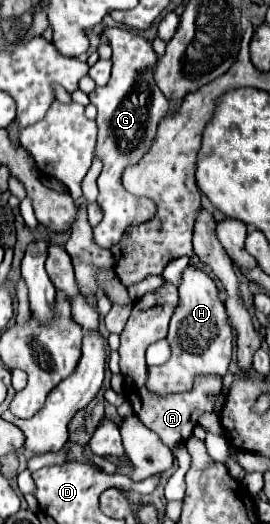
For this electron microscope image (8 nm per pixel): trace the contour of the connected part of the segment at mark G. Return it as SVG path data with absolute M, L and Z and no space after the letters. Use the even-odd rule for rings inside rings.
M103 29L103 35L107 37L111 49L113 49L113 73L105 87L95 87L89 93L91 103L97 107L97 145L95 145L95 157L103 161L103 171L97 179L99 195L97 203L103 211L103 221L93 227L93 241L99 247L113 247L121 241L121 237L127 233L129 227L141 225L155 217L157 205L151 199L135 197L127 193L121 185L121 175L125 167L137 165L151 147L151 141L155 139L159 121L169 111L169 101L161 93L161 89L155 85L153 69L157 55L149 41L145 41L141 35L135 35L127 29Z

